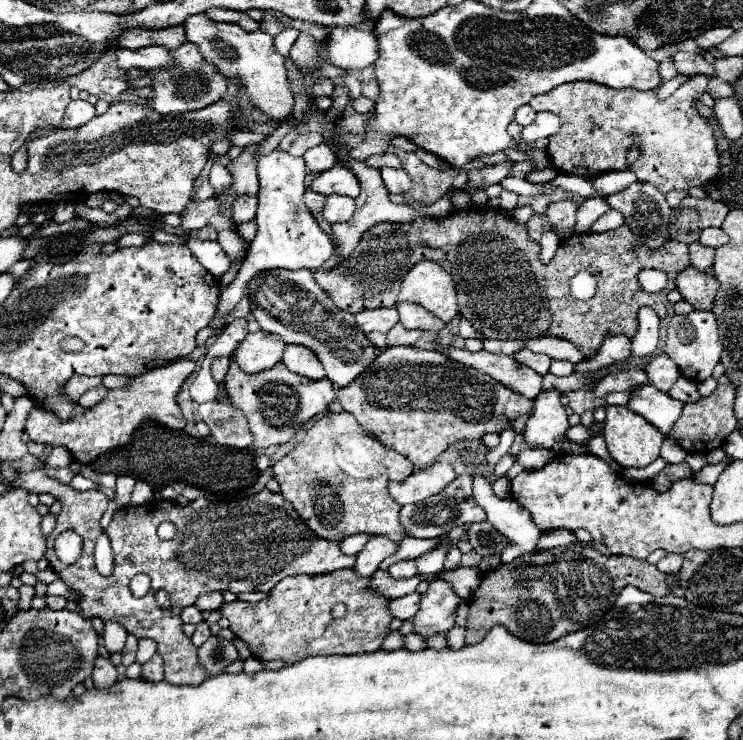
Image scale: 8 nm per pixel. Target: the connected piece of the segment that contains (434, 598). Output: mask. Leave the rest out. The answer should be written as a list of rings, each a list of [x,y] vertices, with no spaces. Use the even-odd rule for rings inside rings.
[[[436,576],[430,582],[426,594],[422,594],[420,610],[414,616],[414,632],[422,638],[430,638],[434,634],[446,634],[454,626],[456,610],[464,602],[454,590],[452,584]]]

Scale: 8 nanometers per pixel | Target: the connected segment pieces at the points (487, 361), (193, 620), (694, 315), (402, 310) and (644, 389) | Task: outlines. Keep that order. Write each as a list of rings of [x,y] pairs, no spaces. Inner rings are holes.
[[[446,350],[456,358],[456,362],[464,362],[464,366],[476,368],[488,376],[492,376],[496,382],[504,384],[506,388],[524,394],[526,398],[534,400],[542,390],[542,376],[526,366],[518,366],[512,356],[496,356],[486,350],[470,352],[470,350]]]
[[[190,606],[190,608],[184,608],[182,610],[182,622],[184,624],[200,624],[202,622],[202,614],[200,614],[200,610],[196,608],[196,606]]]
[[[694,310],[690,314],[676,314],[668,322],[668,336],[664,352],[682,368],[684,376],[688,376],[694,382],[704,382],[712,376],[714,366],[720,362],[720,338],[718,338],[718,326],[712,312],[700,312]]]
[[[404,302],[404,304],[396,304],[398,314],[400,314],[400,322],[410,328],[410,330],[430,330],[430,332],[440,332],[444,328],[444,322],[440,318],[436,318],[434,314],[430,314],[428,310],[424,310],[422,306]]]
[[[640,386],[636,392],[632,392],[632,400],[628,404],[630,410],[644,416],[650,424],[654,424],[664,436],[670,434],[674,422],[682,414],[684,402],[670,398],[668,394],[660,392],[656,386]]]

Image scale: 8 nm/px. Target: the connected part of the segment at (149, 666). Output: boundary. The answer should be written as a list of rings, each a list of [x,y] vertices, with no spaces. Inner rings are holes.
[[[154,654],[146,664],[142,664],[142,680],[148,682],[160,682],[164,674],[160,674],[160,654]]]

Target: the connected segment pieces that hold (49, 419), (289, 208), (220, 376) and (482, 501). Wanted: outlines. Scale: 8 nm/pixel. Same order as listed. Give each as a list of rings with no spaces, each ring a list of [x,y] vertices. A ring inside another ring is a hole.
[[[178,360],[168,366],[160,366],[132,378],[126,388],[108,390],[106,396],[92,406],[90,410],[76,414],[68,420],[60,420],[50,408],[36,404],[26,420],[26,434],[32,442],[48,444],[48,446],[64,446],[70,450],[76,462],[92,464],[98,456],[122,448],[132,439],[132,435],[142,423],[146,421],[158,422],[172,430],[184,430],[186,418],[180,412],[176,402],[176,395],[183,382],[198,368],[196,360]]]
[[[274,150],[272,154],[264,156],[258,160],[258,176],[260,176],[260,192],[258,192],[258,212],[256,212],[256,224],[258,224],[258,234],[256,238],[250,242],[248,254],[244,258],[244,264],[240,268],[240,272],[236,274],[236,278],[228,284],[222,286],[220,290],[220,306],[216,310],[216,318],[210,322],[210,326],[220,326],[226,316],[234,310],[234,306],[238,304],[238,300],[244,294],[246,284],[260,272],[268,270],[268,268],[288,268],[288,270],[316,270],[320,266],[326,264],[326,260],[332,258],[332,240],[328,234],[324,234],[318,226],[318,222],[314,220],[314,216],[306,210],[302,196],[304,196],[304,176],[306,176],[306,164],[304,158],[294,158],[288,152],[282,150]]]
[[[226,356],[214,360],[214,364],[212,364],[212,376],[214,376],[216,382],[222,382],[224,380],[224,376],[228,372],[228,366],[230,366],[230,360]]]
[[[472,474],[472,480],[474,480],[474,498],[478,500],[478,504],[486,510],[488,514],[488,522],[492,522],[492,526],[508,538],[508,546],[502,550],[502,562],[512,562],[514,558],[518,556],[524,556],[524,554],[534,554],[538,552],[538,540],[540,536],[544,534],[542,530],[536,528],[532,516],[528,514],[528,510],[524,510],[518,502],[514,500],[500,500],[498,496],[494,496],[492,492],[492,486],[488,482],[488,478],[484,474]]]

